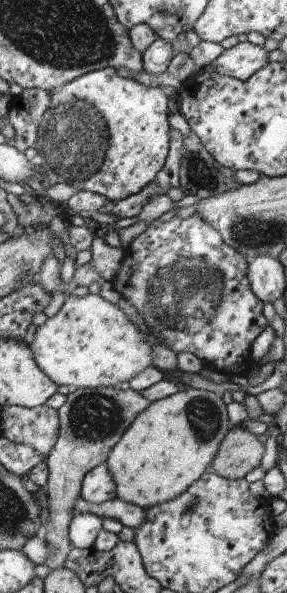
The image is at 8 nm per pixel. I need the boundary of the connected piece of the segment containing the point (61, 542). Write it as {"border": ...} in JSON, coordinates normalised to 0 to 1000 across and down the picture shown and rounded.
{"border":[[[408,653],[279,654],[247,658],[230,681],[209,688],[209,735],[164,772],[171,813],[160,820],[174,879],[146,902],[167,922],[167,938],[150,948],[178,963],[223,954],[223,939],[254,924],[240,890],[261,870],[265,847],[289,828],[303,799],[373,779],[383,761],[429,740],[474,702],[523,685],[488,659],[418,658]]]}

